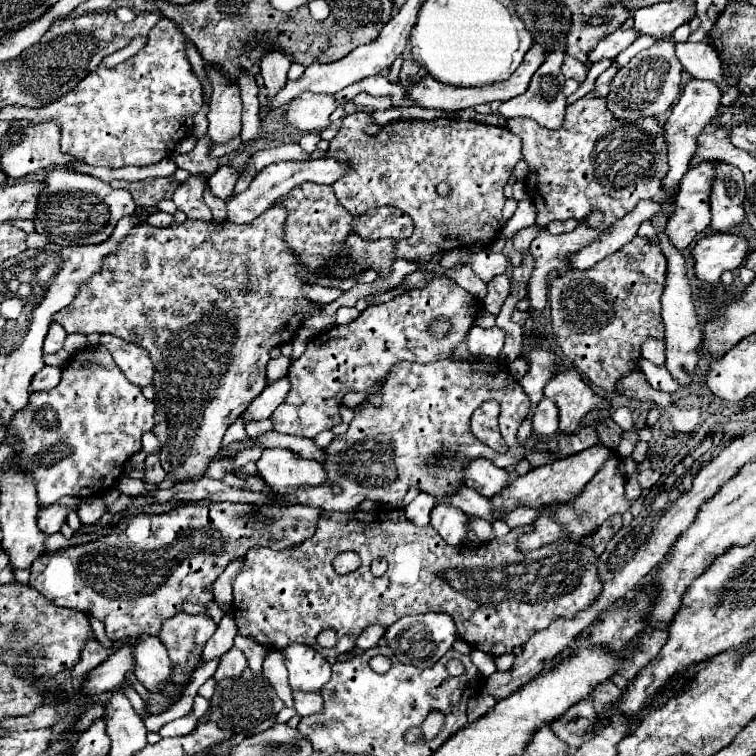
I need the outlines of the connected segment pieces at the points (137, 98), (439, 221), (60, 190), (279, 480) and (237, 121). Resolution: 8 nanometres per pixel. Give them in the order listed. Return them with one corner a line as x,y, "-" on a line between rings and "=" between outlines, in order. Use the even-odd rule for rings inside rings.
163,18
151,32
149,42
135,56
117,64
115,68
99,66
85,76
69,94
59,100
37,108
37,122
57,118
61,122
61,152
75,156
91,166
123,168
123,166
149,166
167,158
179,140
193,132
193,116
203,106
203,88
187,60
187,36
175,22
=
353,112
343,118
343,124
337,132
337,136
329,142
329,150
325,158
333,158
347,166
347,172
343,178
339,178
335,186
337,200
351,212
351,214
363,214
369,208
377,206
397,206
405,210
413,224
415,232
405,240
363,240
357,234
349,234
343,242
345,254
339,256
339,262
355,262
363,270
375,270
379,278
387,278
393,262
397,258
403,258
407,262
419,264
419,268
427,266
431,262
431,256
443,254
447,250
465,250
473,244
491,244
497,234
503,228
503,204
505,194
503,186
507,184
515,164
521,160
521,138
517,138
509,128
503,126
489,126
475,120
459,120
459,118
441,118
431,122
421,120
397,120
389,124
377,124
375,118
369,112
-
375,124
377,134
371,136
365,132
367,126
-
439,182
449,182
451,190
449,196
439,196
435,186
=
53,170
45,176
49,190
41,194
41,206
37,206
35,230
47,234
49,242
59,246
71,244
99,244
113,232
119,218
129,216
137,210
127,190
113,190
109,184
89,174
73,170
=
267,448
257,460
257,476
279,492
305,482
315,486
317,482
325,482
325,470
321,470
317,460
295,458
293,452
285,448
=
207,64
207,74
213,82
211,108
207,112
207,120
209,120
207,134
213,144
225,144
241,134
243,102
237,84
227,82
223,74
219,74
219,70
211,68
209,64

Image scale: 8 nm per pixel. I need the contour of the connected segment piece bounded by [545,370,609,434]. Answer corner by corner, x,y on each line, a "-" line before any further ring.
565,370
545,386
545,396
553,400
559,408
559,432
575,434
581,428
583,416
591,408
609,408
609,402
599,398
587,384
581,380
581,374

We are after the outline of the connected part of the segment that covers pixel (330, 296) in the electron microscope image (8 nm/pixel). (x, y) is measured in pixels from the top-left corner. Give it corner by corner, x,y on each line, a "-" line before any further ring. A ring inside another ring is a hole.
309,285
303,289
303,293
307,298
322,305
335,301
343,293
339,288
322,287
320,285

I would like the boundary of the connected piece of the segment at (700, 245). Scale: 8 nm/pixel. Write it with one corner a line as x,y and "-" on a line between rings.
711,234
697,242
695,274
699,280
717,282
725,270
735,270
749,254
747,238
739,234

